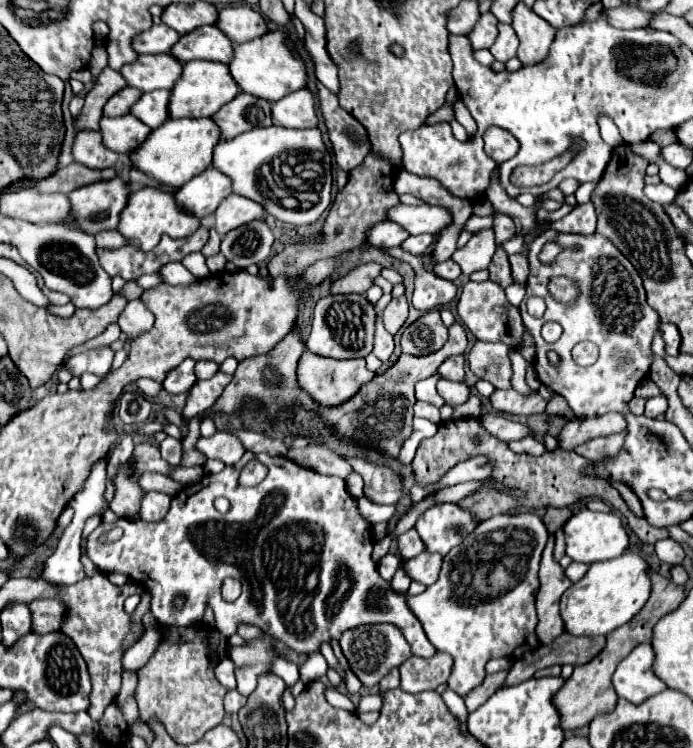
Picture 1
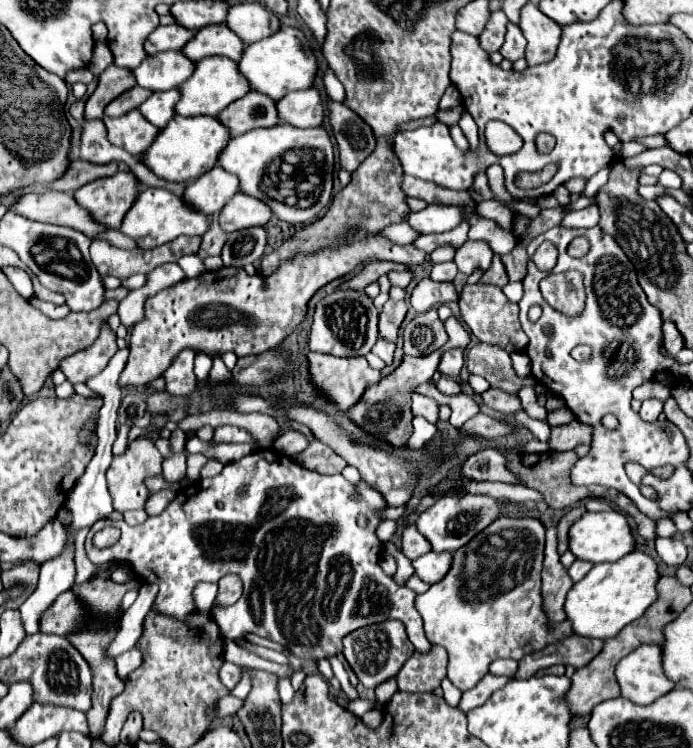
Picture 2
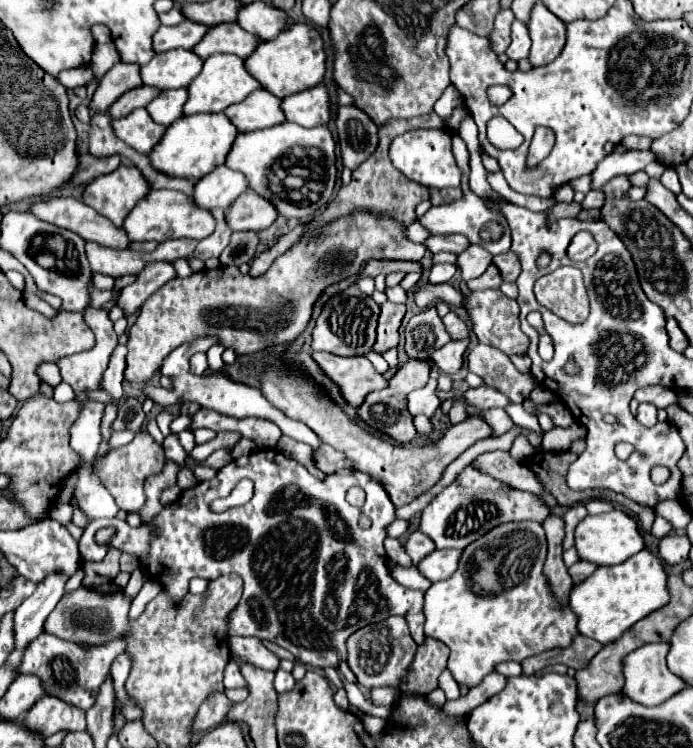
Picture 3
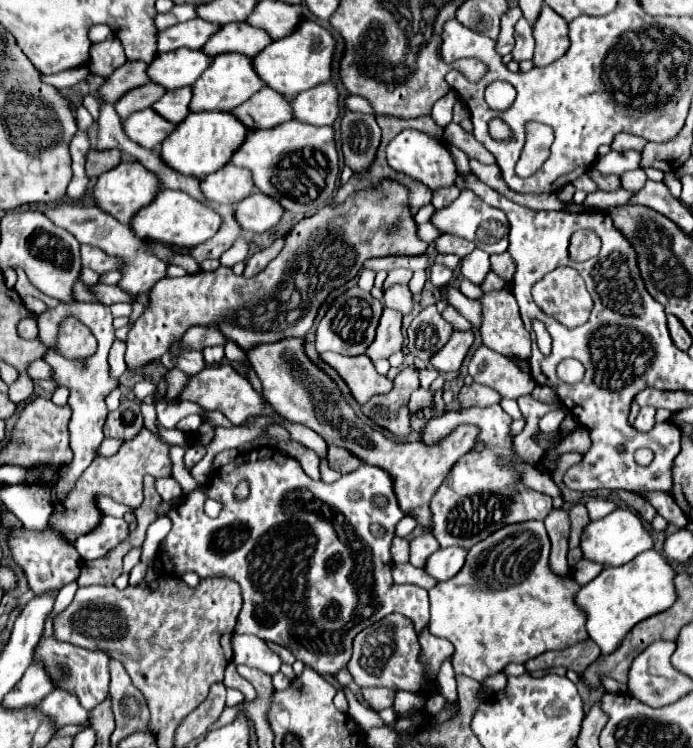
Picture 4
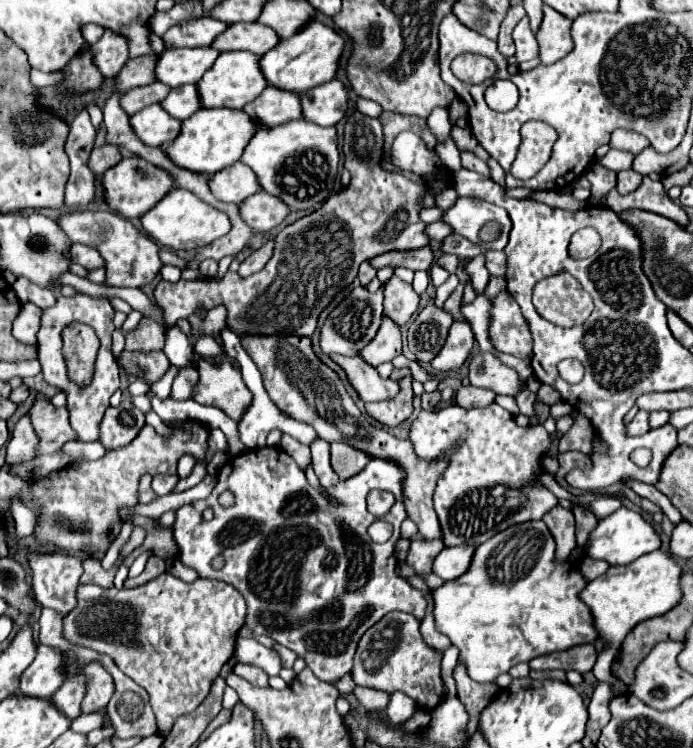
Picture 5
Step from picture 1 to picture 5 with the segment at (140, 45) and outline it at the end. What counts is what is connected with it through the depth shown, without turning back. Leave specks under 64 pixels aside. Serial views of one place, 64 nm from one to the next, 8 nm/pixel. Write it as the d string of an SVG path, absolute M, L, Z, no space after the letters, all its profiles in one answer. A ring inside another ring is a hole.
M214 18L191 19L172 26L164 36L166 50L176 48L204 48L210 46L212 40L226 30L228 24Z

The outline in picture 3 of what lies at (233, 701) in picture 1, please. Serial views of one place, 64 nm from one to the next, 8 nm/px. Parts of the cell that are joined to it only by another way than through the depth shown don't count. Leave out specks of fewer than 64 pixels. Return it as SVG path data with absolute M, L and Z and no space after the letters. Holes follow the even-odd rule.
M212 694L202 706L200 712L196 716L196 726L194 732L202 732L208 728L218 726L220 722L224 722L224 718L228 716L230 708L234 706L232 700L226 698L226 694Z

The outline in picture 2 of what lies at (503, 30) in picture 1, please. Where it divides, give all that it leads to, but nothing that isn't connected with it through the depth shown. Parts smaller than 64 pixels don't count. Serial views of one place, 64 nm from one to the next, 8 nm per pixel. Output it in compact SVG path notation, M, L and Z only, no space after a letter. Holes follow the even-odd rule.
M506 24L506 36L504 44L500 46L500 54L510 62L524 56L524 36L516 24Z

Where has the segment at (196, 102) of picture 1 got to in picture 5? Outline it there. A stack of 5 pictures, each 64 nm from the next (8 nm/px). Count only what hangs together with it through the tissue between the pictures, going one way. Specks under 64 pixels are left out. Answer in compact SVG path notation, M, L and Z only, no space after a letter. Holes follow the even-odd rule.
M224 52L216 58L214 66L200 78L198 94L200 94L200 108L232 108L240 110L248 102L252 102L260 92L268 86L266 78L260 72L258 56L250 52Z

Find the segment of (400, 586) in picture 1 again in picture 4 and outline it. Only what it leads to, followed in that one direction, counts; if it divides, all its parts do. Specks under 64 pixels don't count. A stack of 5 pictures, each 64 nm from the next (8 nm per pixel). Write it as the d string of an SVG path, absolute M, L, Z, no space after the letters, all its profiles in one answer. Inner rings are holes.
M394 538L392 546L390 546L390 552L392 552L392 560L396 564L408 562L408 540L406 538Z

